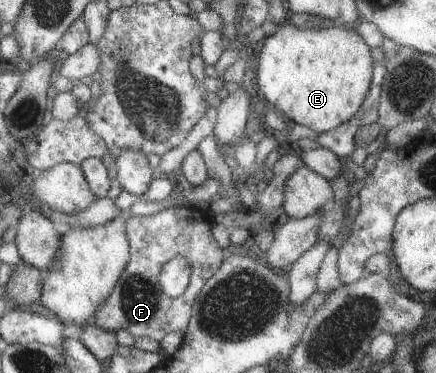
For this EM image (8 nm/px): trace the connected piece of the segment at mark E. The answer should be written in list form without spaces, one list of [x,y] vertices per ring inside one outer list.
[[[285,21],[279,25],[279,30],[273,36],[261,42],[258,51],[256,93],[264,96],[281,115],[319,135],[341,126],[343,122],[355,116],[370,90],[373,60],[369,46],[354,28],[339,28],[333,25],[325,29],[305,29],[291,26]]]

